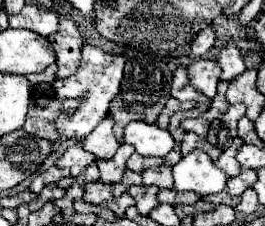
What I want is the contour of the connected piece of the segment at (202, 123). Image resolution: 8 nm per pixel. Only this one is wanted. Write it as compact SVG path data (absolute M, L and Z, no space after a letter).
M205 111L205 113L203 113L203 115L199 115L199 117L183 119L183 121L181 121L181 127L183 127L185 131L195 131L195 133L199 133L199 137L205 137L205 135L207 135L209 125L211 125L209 111Z

